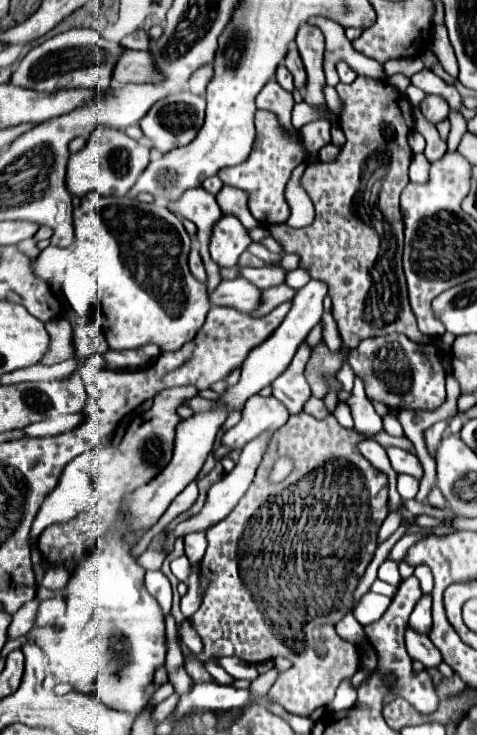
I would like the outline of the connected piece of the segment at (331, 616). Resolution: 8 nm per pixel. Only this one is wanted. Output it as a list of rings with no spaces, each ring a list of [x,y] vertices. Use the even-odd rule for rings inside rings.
[[[307,413],[291,415],[289,421],[275,431],[253,485],[241,497],[233,513],[219,521],[219,525],[207,529],[209,545],[201,561],[201,571],[211,583],[199,611],[189,617],[205,645],[197,659],[207,661],[213,655],[239,657],[253,665],[277,657],[289,659],[293,665],[286,671],[286,684],[283,688],[271,688],[267,697],[293,715],[309,715],[317,707],[327,707],[343,677],[353,677],[361,663],[359,647],[341,639],[335,631],[335,623],[355,609],[353,593],[373,559],[377,531],[389,515],[387,477],[357,453],[355,443],[361,439],[359,433],[343,429],[333,415],[323,421]],[[281,455],[293,457],[293,479],[269,485],[267,473]],[[327,465],[335,465],[333,469],[339,471],[317,471]]]

